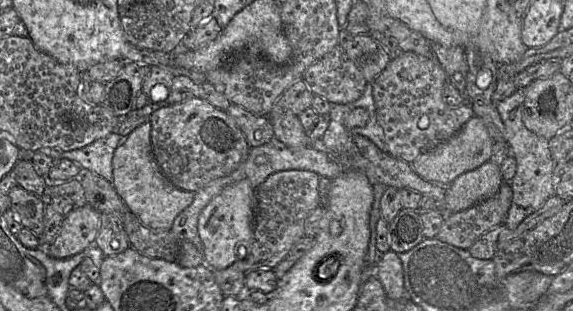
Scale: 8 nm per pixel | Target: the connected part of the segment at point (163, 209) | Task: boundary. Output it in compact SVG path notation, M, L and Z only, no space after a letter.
M150 120L136 127L127 136L126 141L116 148L112 164L113 185L117 194L126 204L127 208L138 218L138 220L150 229L157 231L170 230L174 218L188 207L194 199L195 192L185 191L175 187L159 168L152 151Z

